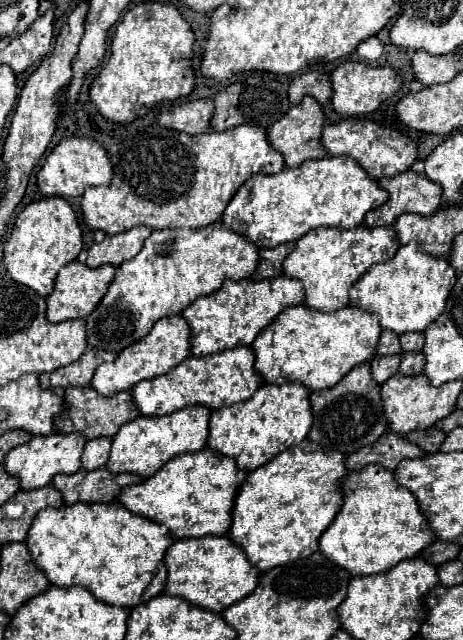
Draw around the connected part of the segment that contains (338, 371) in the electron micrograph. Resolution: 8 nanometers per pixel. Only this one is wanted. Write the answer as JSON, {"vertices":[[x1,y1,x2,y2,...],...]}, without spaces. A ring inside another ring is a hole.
{"vertices":[[304,305,284,309,252,343,256,353,256,369,266,383,304,383,310,391,330,389,336,385,352,367,370,361,376,355,380,339,380,321,376,315,344,307,340,311,322,313]]}

